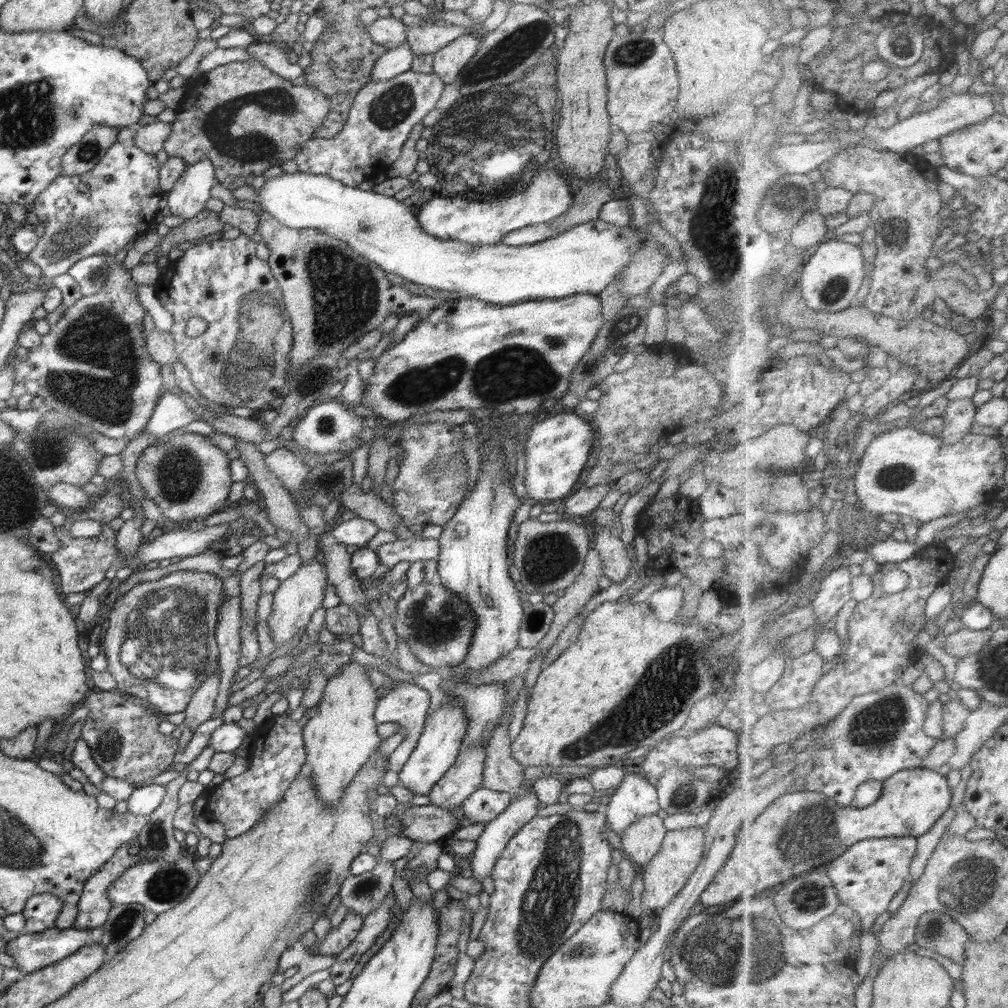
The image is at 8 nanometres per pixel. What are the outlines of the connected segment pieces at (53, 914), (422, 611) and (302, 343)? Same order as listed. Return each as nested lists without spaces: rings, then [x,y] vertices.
[[[52,894],[32,896],[26,902],[22,912],[26,918],[23,932],[34,934],[44,932],[49,928],[55,928],[55,922],[62,905],[63,900],[58,896],[54,898]]]
[[[438,581],[423,582],[408,588],[396,603],[395,632],[420,662],[432,668],[432,671],[445,671],[468,658],[466,654],[470,652],[470,642],[478,623],[470,606],[462,601],[461,596],[450,592]]]
[[[262,212],[259,216],[257,233],[260,234],[270,249],[270,258],[267,262],[272,275],[279,282],[284,304],[287,306],[293,326],[293,343],[289,350],[293,373],[289,380],[293,379],[298,367],[301,367],[314,356],[325,354],[337,358],[350,344],[358,342],[365,333],[380,328],[389,314],[402,315],[406,312],[415,311],[424,317],[441,304],[439,299],[429,296],[428,298],[426,296],[414,296],[408,290],[390,283],[386,277],[387,274],[376,264],[360,257],[343,240],[338,240],[319,230],[288,228],[272,215]]]

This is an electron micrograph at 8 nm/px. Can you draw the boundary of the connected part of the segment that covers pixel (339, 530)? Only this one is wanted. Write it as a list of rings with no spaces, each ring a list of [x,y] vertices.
[[[358,516],[330,526],[331,535],[346,546],[366,547],[378,530],[374,523]]]

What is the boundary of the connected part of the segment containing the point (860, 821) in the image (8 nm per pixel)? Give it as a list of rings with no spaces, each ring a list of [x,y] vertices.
[[[926,767],[906,769],[886,780],[885,785],[886,788],[880,800],[868,808],[841,806],[824,793],[806,791],[800,787],[786,793],[772,806],[769,806],[768,810],[759,816],[752,826],[746,824],[744,828],[741,828],[744,832],[744,840],[736,840],[736,848],[730,854],[726,866],[716,873],[714,880],[701,894],[699,902],[706,906],[716,906],[716,904],[726,904],[726,902],[732,902],[732,900],[744,898],[744,896],[752,898],[754,892],[760,894],[760,892],[774,888],[778,884],[792,882],[798,876],[808,872],[826,868],[855,844],[866,839],[896,836],[920,838],[920,836],[928,834],[942,820],[942,816],[953,807],[955,789],[950,786],[947,775],[944,776],[934,769]]]

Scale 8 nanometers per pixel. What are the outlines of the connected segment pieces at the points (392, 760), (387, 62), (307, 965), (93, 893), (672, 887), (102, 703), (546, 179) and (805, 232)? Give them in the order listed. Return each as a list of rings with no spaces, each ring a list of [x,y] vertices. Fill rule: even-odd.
[[[398,682],[394,689],[390,693],[378,701],[375,708],[374,718],[378,724],[386,724],[386,722],[398,722],[400,729],[405,731],[406,739],[398,746],[398,748],[390,754],[388,757],[388,763],[390,764],[390,770],[399,774],[400,770],[406,762],[408,762],[416,742],[420,737],[420,733],[423,731],[425,725],[425,719],[427,717],[426,710],[430,706],[429,693],[424,691],[416,684],[409,684],[408,682]]]
[[[407,42],[401,44],[398,48],[388,48],[376,60],[371,72],[371,80],[388,80],[408,71],[414,57]]]
[[[294,945],[289,949],[289,958],[296,968],[299,969],[298,973],[296,973],[292,978],[288,978],[282,983],[282,995],[287,990],[290,990],[292,985],[300,982],[300,979],[306,978],[306,976],[313,972],[328,969],[334,959],[332,954],[329,954],[329,956],[312,954],[307,950],[304,950],[304,948],[298,950]]]
[[[122,845],[102,865],[102,868],[91,876],[82,888],[77,902],[78,914],[75,916],[72,928],[89,931],[102,926],[109,917],[113,902],[108,898],[108,889],[114,881],[123,876],[124,871],[138,864],[142,856],[140,853],[130,855],[128,845]]]
[[[702,827],[667,831],[663,838],[661,849],[656,853],[656,856],[646,866],[639,868],[644,881],[641,902],[648,912],[656,913],[666,907],[666,904],[670,904],[685,887],[690,875],[700,864],[704,854],[704,845],[705,829]]]
[[[93,690],[84,705],[89,713],[82,726],[81,738],[90,747],[90,756],[112,778],[131,782],[146,782],[175,763],[179,745],[176,738],[159,731],[163,717],[138,697],[118,691]]]
[[[550,168],[538,176],[534,176],[532,183],[523,192],[510,196],[510,198],[499,199],[496,202],[472,202],[472,200],[458,198],[440,198],[438,192],[436,198],[432,198],[424,203],[416,212],[417,221],[421,224],[421,229],[426,234],[431,234],[440,240],[460,240],[472,246],[486,246],[487,244],[498,244],[502,242],[504,236],[521,228],[542,224],[549,220],[554,220],[557,216],[566,212],[572,206],[572,187],[566,181],[562,173]]]
[[[810,212],[802,220],[802,224],[795,228],[792,233],[793,246],[798,247],[798,249],[808,249],[811,253],[816,249],[822,242],[825,242],[826,234],[828,234],[828,220],[826,220],[826,215],[818,212]]]

